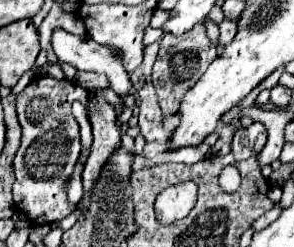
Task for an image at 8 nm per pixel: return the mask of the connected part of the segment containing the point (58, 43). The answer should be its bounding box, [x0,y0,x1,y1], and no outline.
[53,29,133,95]

